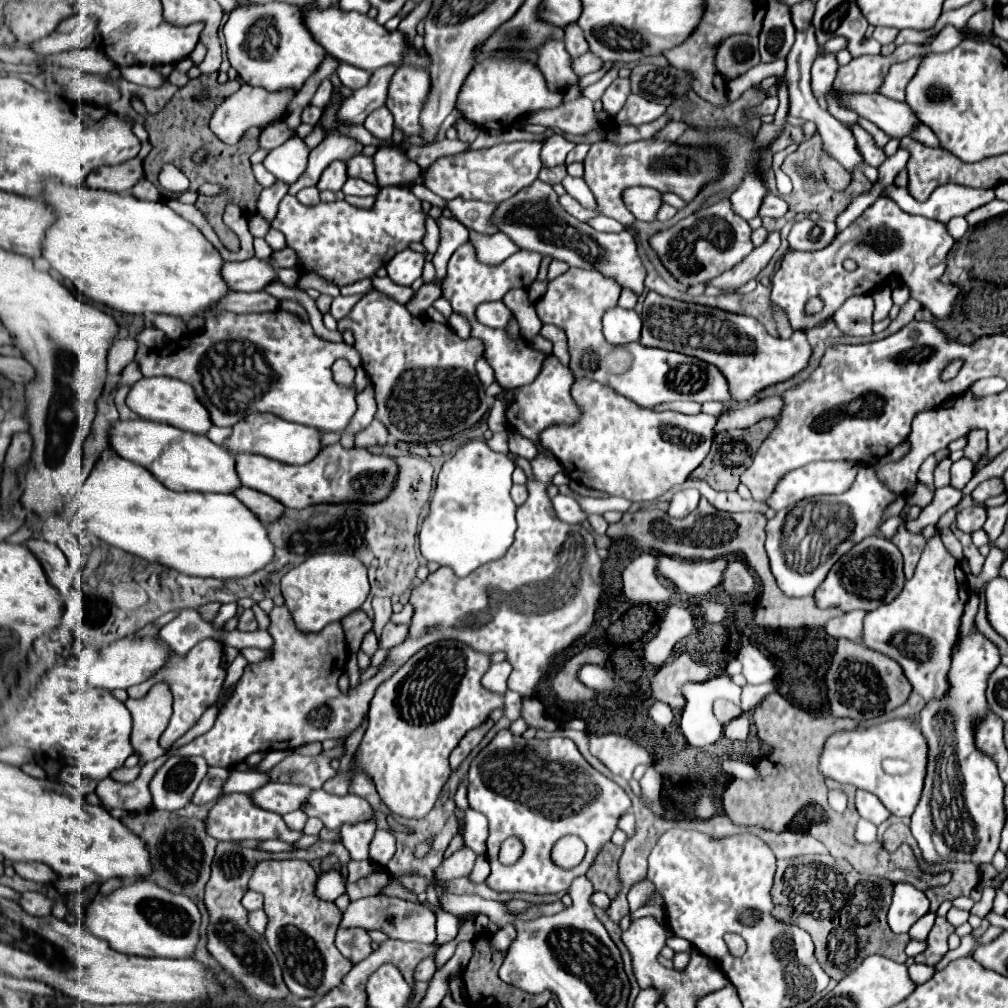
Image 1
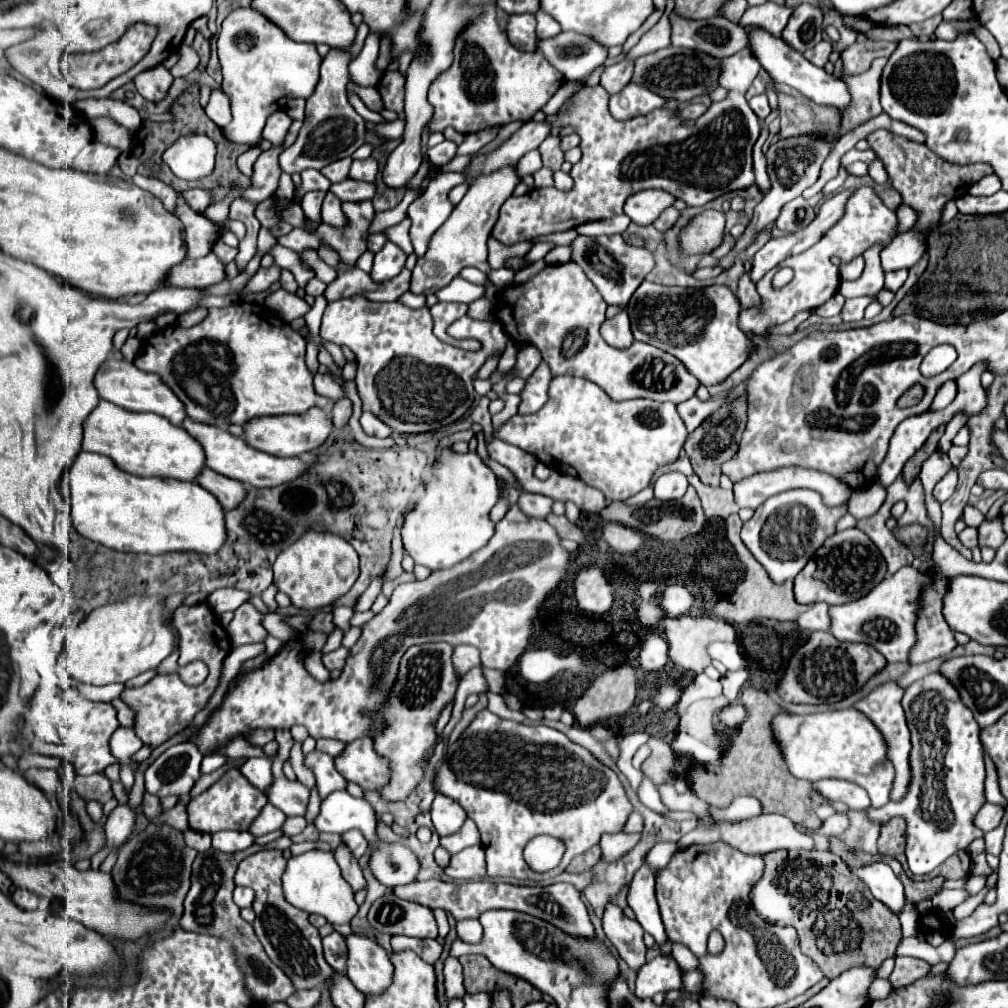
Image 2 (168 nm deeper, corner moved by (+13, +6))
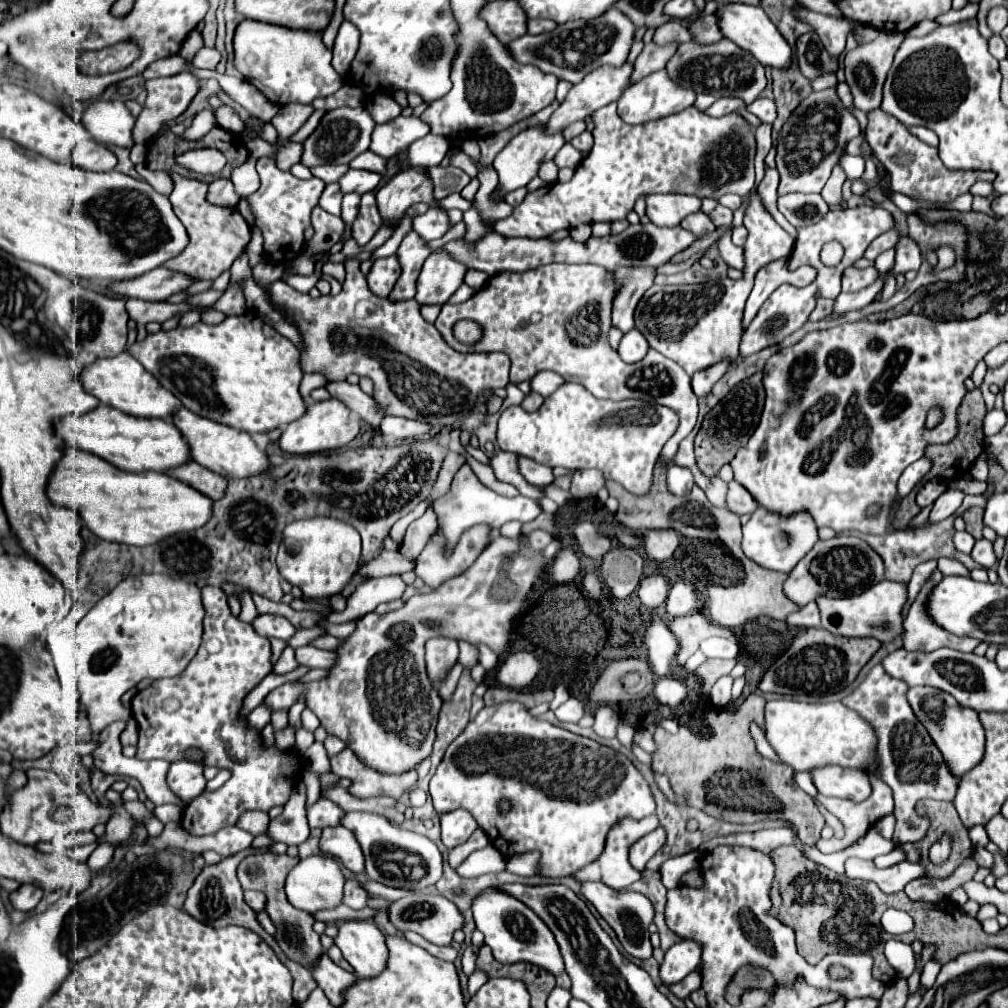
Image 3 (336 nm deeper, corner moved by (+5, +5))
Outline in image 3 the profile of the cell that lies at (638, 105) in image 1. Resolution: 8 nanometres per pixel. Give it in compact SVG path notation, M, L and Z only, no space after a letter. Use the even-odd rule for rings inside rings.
M663 69L663 71L655 71L655 73L647 75L645 79L637 81L623 93L623 97L619 99L619 117L629 125L641 125L641 123L655 121L655 119L667 117L671 113L683 111L683 109L691 107L693 101L695 101L695 91L675 85L675 81L669 79L667 71Z

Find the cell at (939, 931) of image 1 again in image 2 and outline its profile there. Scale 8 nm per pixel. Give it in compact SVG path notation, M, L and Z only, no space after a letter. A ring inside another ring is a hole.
M897 958L895 960L895 970L889 976L893 988L901 988L901 986L909 986L913 984L917 978L925 976L931 970L931 964L919 958Z

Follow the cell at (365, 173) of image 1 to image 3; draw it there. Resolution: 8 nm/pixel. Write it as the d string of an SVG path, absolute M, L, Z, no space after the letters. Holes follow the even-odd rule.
M319 165L319 167L313 167L309 169L313 173L313 177L317 179L323 179L325 183L333 183L337 181L349 167L347 165Z

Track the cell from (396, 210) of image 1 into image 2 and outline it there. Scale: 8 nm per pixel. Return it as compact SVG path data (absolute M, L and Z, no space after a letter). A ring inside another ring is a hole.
M327 192L325 200L323 200L321 222L327 224L327 226L335 226L335 228L347 228L349 226L349 220L343 214L339 198L335 198L335 194L331 194L331 192Z

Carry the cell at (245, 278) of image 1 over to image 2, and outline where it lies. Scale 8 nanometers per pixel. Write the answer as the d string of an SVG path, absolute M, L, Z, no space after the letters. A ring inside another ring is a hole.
M207 254L199 260L185 260L169 274L169 284L179 288L207 288L227 278L225 264L215 256Z

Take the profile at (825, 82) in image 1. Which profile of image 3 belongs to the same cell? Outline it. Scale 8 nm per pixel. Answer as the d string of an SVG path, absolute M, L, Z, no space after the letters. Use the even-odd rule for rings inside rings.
M803 7L795 9L795 17L805 19L811 25L811 29L819 35L823 47L829 51L829 55L839 57L843 53L847 35L851 33L851 23L847 19L815 13L815 11L809 11Z

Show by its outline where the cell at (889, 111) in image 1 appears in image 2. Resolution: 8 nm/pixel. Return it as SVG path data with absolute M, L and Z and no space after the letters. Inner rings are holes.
M755 30L751 32L749 36L749 46L755 54L755 58L761 62L761 66L769 72L769 76L779 82L779 84L787 84L795 90L799 90L803 96L807 96L809 100L821 104L821 106L831 106L835 108L837 112L841 110L847 110L851 106L851 92L849 92L849 86L833 76L833 74L827 74L823 68L817 68L813 66L809 60L803 58L803 54L799 54L797 50L793 50L791 46L787 46L787 42L783 42L781 38L773 38L769 32L765 30Z

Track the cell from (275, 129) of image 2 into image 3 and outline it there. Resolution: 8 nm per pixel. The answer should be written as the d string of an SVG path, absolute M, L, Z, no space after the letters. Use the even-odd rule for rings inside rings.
M289 103L287 107L279 109L279 113L271 119L271 123L275 125L281 139L289 139L291 135L295 135L305 125L305 121L311 117L313 111L315 109L311 105L303 107L299 103Z

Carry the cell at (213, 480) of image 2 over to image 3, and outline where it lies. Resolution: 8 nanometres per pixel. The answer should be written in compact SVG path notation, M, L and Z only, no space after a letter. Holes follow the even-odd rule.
M195 461L173 467L167 471L167 475L187 483L189 487L197 489L199 493L207 495L209 499L221 499L225 493L225 485L227 485L227 481L221 475L215 475L213 471L207 471L205 467L199 467L199 463L195 463Z

